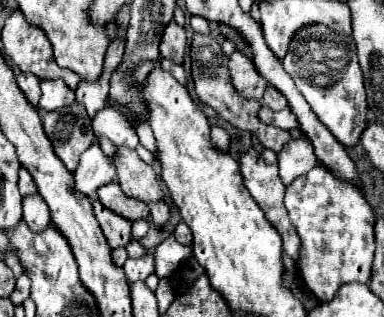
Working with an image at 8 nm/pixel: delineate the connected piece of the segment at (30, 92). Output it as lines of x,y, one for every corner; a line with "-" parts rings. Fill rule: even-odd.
20,73
20,75
16,77
16,81
18,81
18,87
24,91
26,99
28,99
34,107
38,107
40,95
42,95
42,91
40,91
40,79
36,79
36,75
24,75
24,73

